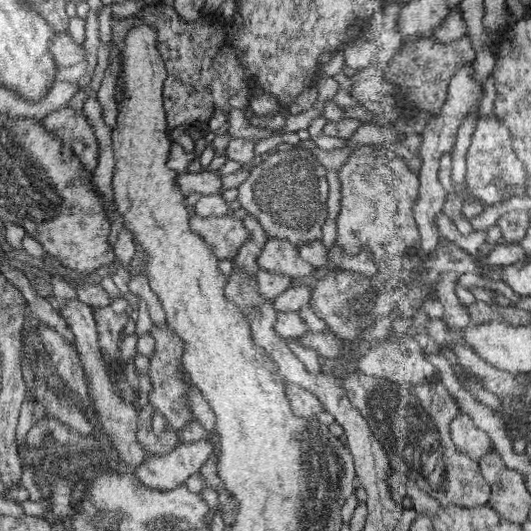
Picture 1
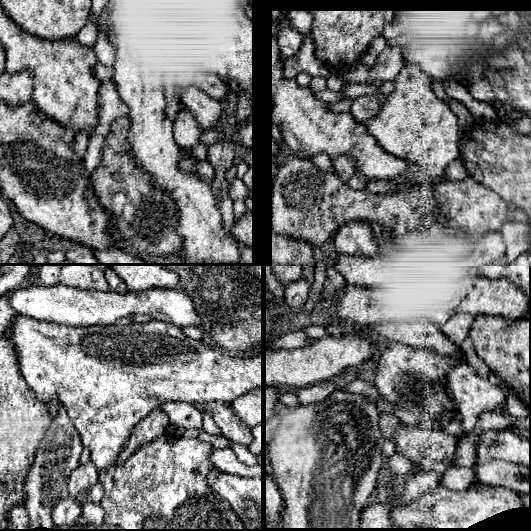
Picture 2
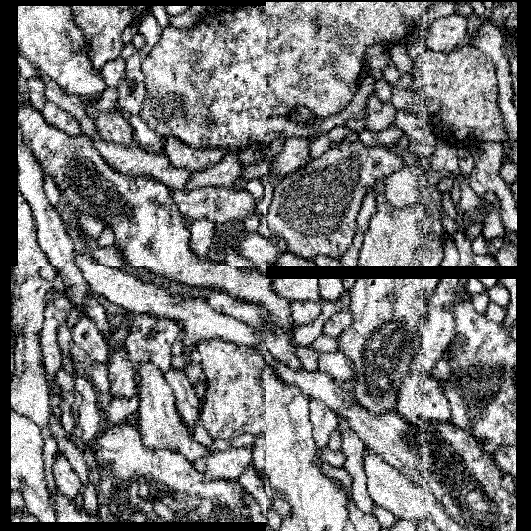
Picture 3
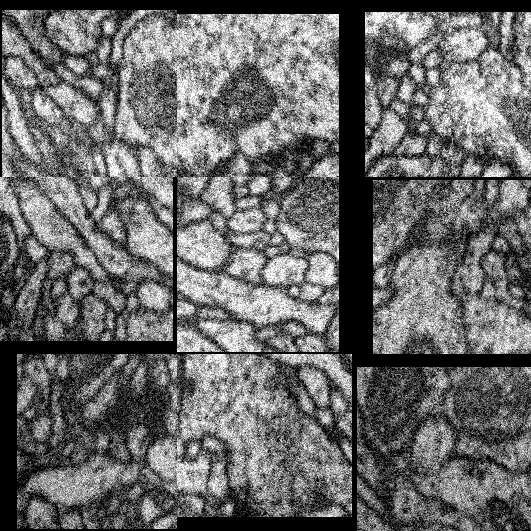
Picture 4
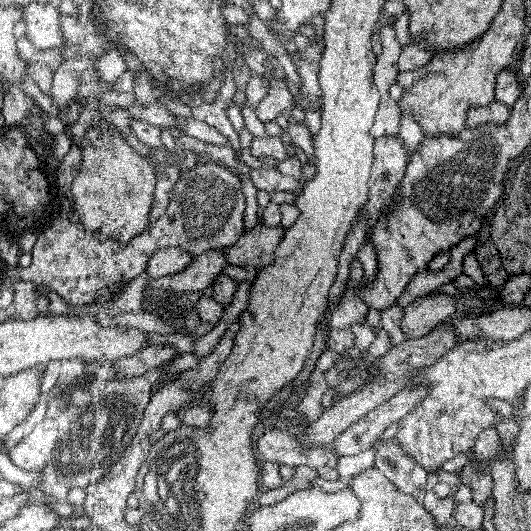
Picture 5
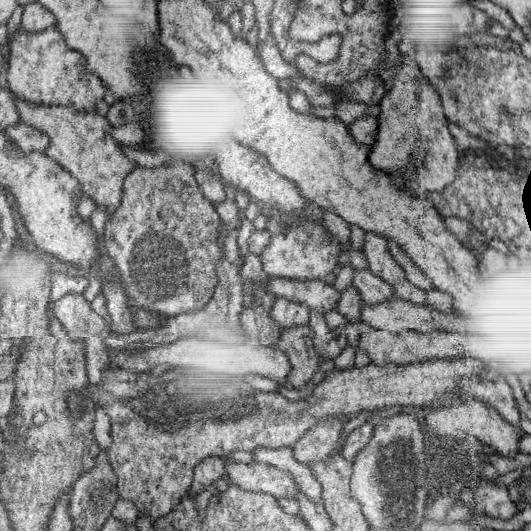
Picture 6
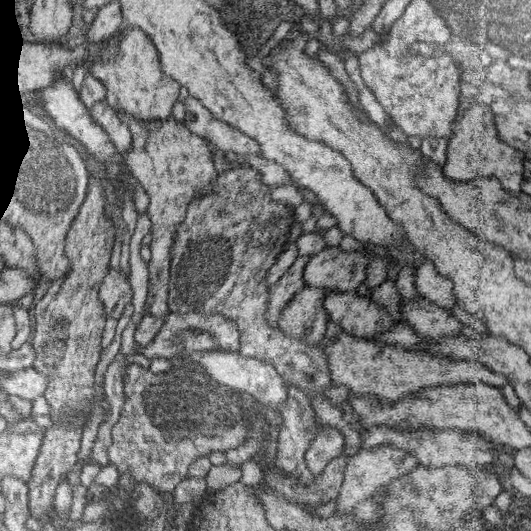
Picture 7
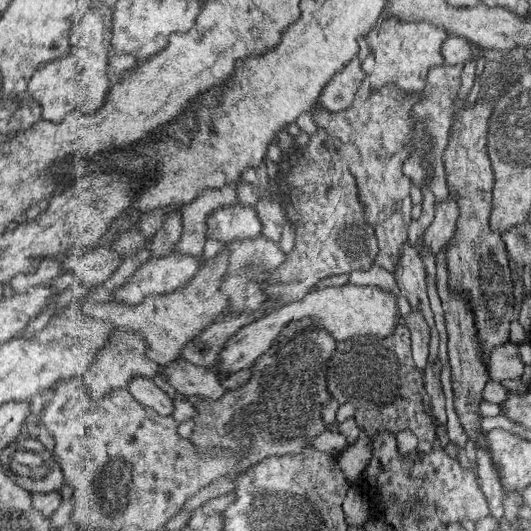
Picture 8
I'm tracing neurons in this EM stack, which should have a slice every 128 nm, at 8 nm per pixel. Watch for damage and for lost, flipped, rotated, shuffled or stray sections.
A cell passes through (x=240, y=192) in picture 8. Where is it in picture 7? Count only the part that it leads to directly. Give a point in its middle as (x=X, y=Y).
(x=311, y=244)

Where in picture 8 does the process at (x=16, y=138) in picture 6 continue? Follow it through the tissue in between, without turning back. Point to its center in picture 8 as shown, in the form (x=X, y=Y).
(x=433, y=115)

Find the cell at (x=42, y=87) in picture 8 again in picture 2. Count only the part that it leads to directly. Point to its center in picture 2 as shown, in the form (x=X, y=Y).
(x=417, y=127)

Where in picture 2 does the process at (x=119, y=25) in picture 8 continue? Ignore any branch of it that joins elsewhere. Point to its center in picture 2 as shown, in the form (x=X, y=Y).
(x=343, y=26)

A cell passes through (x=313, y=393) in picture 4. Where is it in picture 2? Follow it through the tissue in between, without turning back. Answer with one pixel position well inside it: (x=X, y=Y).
(x=319, y=392)

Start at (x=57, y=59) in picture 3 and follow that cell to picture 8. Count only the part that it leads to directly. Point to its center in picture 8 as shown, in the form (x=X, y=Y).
(x=373, y=144)

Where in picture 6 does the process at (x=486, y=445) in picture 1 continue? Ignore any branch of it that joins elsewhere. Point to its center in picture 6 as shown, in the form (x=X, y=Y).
(x=473, y=419)

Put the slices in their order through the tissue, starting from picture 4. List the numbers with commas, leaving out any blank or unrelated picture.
4, 3, 1, 5, 2, 6, 7, 8

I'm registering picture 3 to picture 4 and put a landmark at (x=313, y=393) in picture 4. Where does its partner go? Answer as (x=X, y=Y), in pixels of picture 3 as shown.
(x=315, y=422)

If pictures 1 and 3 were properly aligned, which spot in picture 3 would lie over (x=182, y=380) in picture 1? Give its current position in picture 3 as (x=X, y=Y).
(x=247, y=385)

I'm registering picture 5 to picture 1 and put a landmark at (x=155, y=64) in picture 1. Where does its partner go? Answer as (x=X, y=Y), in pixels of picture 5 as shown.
(x=329, y=77)

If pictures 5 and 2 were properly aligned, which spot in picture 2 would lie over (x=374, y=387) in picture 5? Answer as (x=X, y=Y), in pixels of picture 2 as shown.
(x=148, y=364)

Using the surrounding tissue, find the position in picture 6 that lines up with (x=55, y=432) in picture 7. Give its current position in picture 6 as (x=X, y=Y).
(x=49, y=456)

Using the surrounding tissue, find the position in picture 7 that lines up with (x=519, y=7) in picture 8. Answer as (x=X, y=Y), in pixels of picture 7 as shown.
(x=37, y=45)

